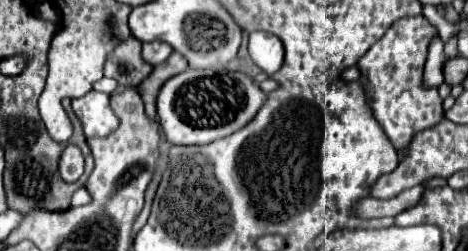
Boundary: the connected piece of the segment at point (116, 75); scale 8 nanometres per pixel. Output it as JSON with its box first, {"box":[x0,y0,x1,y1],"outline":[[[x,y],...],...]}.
{"box":[103,37,153,87],"outline":[[[129,37],[119,43],[111,55],[107,55],[103,73],[123,87],[137,87],[151,73],[151,69],[153,67],[141,57],[141,41]]]}

